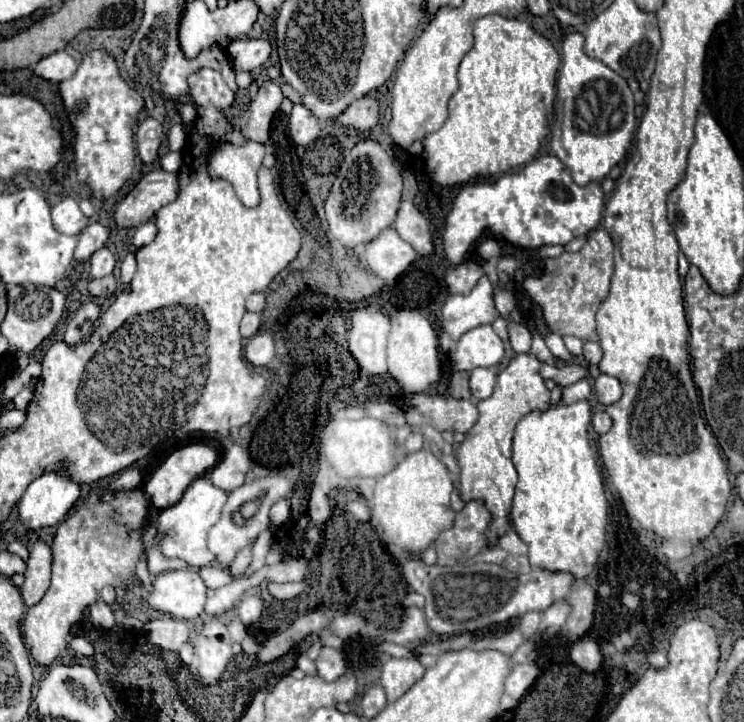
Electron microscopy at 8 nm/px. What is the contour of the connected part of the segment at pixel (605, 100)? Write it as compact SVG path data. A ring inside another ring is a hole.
M570 33L562 43L562 65L558 71L558 101L562 105L562 123L558 127L558 139L554 141L556 157L570 169L572 179L578 185L602 181L610 169L626 157L636 129L634 97L628 83L608 65L590 59L582 49L584 45L586 37L582 37L582 33ZM590 93L594 93L594 99L600 103L598 115L590 107Z

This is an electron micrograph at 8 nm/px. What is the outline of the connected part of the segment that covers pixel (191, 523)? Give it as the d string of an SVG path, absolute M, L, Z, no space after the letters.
M198 477L182 495L176 505L162 509L156 517L156 529L160 533L160 553L166 559L184 559L188 565L204 567L214 563L214 555L206 549L206 537L210 527L220 519L220 511L226 503L226 493L216 489L206 477Z

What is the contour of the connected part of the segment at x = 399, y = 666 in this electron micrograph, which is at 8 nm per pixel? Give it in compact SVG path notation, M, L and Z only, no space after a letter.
M388 659L380 677L388 703L394 703L398 697L402 697L424 673L426 669L418 663L418 659Z

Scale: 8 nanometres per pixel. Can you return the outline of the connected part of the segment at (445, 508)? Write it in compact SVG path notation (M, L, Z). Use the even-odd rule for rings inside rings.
M420 449L408 453L396 465L396 469L392 469L390 473L376 481L372 515L378 519L384 535L394 545L410 549L412 553L420 553L438 537L440 531L452 525L454 519L454 511L450 509L452 489L454 483L446 465L438 461L430 449Z

